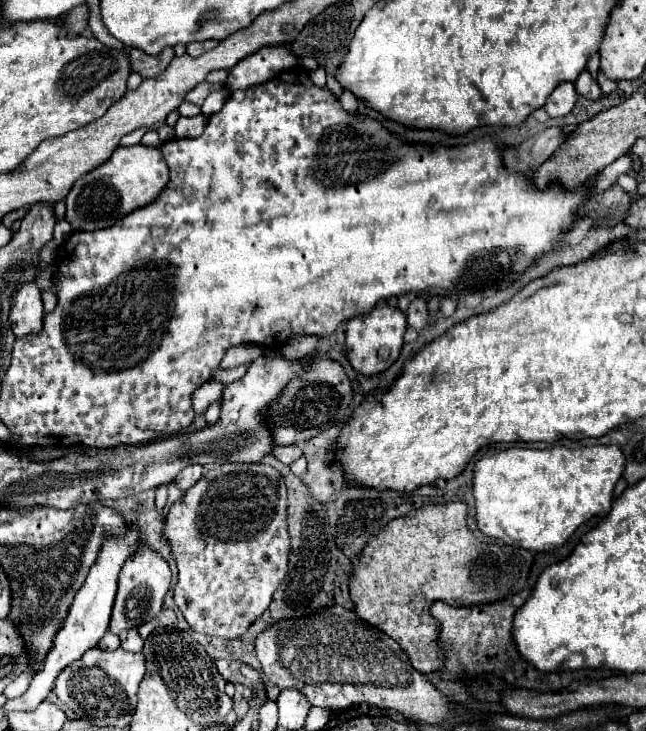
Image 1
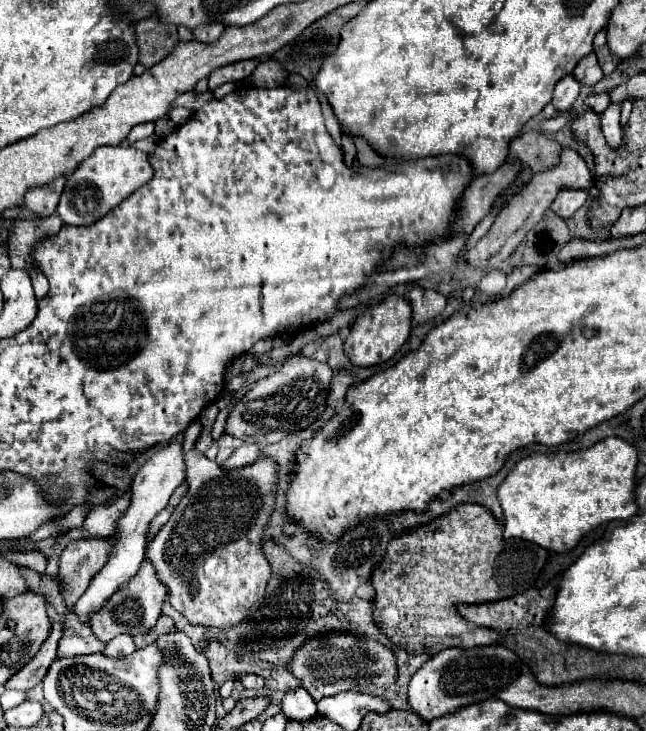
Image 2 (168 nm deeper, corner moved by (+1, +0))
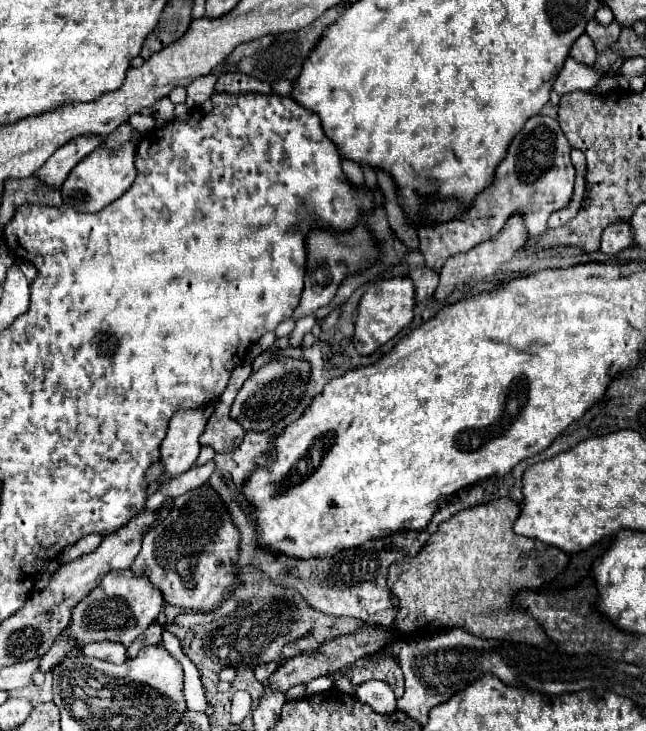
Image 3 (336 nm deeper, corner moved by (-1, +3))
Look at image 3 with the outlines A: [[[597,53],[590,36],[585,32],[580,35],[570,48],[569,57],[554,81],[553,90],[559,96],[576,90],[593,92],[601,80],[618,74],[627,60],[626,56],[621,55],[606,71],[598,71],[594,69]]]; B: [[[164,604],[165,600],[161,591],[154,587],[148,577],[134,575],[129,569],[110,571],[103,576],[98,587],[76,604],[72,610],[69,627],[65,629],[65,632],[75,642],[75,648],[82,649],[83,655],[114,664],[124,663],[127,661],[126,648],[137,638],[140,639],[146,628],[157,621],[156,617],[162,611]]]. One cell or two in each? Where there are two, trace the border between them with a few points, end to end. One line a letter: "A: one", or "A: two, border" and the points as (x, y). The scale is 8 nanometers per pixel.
A: two, border (569, 56), (586, 65), (593, 66)
B: two, border (81, 648), (92, 641), (104, 640), (119, 642), (125, 648)

